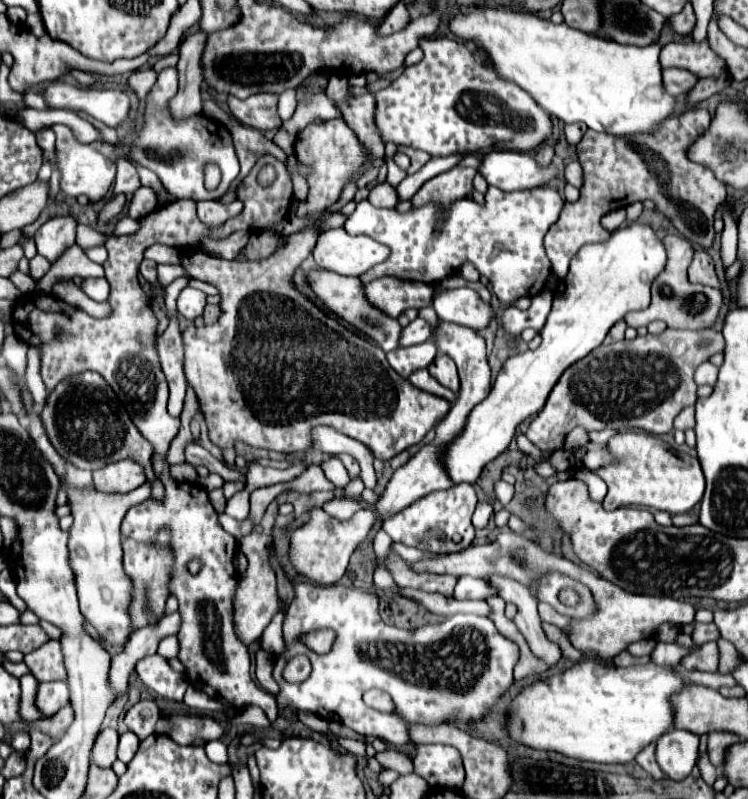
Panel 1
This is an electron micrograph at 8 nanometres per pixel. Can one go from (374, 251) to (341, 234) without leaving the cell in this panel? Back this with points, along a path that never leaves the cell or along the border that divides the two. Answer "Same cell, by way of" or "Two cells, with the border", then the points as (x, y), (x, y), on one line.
Same cell, by way of (350, 240)

